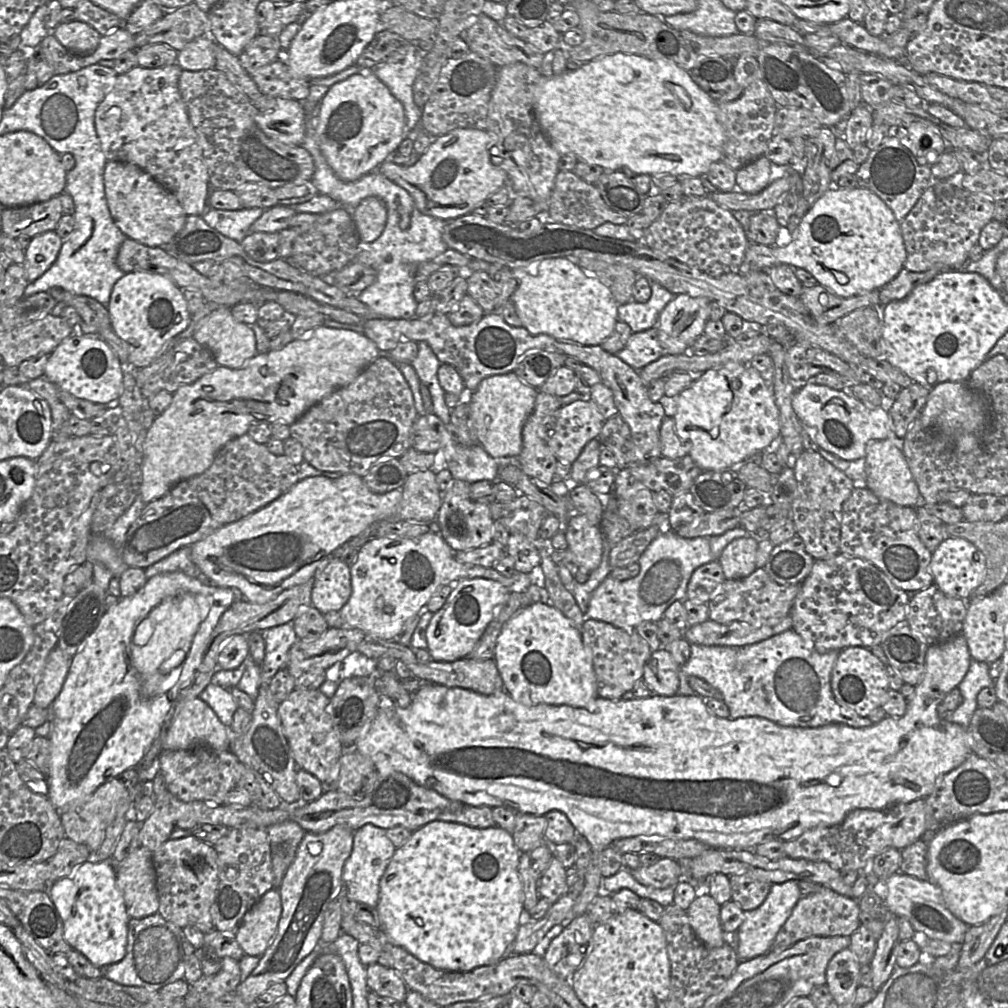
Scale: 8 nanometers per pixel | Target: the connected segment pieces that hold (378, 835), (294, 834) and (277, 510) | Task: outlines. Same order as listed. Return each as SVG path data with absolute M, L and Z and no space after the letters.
M367 823L354 832L352 851L342 870L343 883L347 887L347 897L359 904L377 907L380 879L388 866L396 847L386 836L386 830Z
M284 821L271 825L266 828L266 831L271 846L271 857L273 850L281 848L285 852L285 863L291 864L295 857L296 850L304 837L305 831L294 821Z
M342 474L337 479L326 478L324 476L308 477L299 480L289 490L287 490L285 493L280 495L278 498L276 498L266 506L258 509L257 511L242 519L216 529L215 531L205 536L203 539L192 544L190 546L191 558L200 569L203 576L215 586L232 588L239 595L238 598L244 598L251 603L263 604L270 601L279 593L290 587L300 585L311 579L314 579L319 570L323 569L331 560L331 558L329 558L329 555L336 548L348 542L351 538L360 534L372 523L389 518L394 515L394 513L397 511L397 506L402 499L402 495L403 493L401 491L401 488L392 490L384 494L375 494L365 486L362 477L356 474Z

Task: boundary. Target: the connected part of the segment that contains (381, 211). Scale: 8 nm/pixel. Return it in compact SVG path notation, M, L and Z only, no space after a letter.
M370 196L363 199L352 211L352 218L360 241L371 243L377 240L385 229L387 208L383 200Z

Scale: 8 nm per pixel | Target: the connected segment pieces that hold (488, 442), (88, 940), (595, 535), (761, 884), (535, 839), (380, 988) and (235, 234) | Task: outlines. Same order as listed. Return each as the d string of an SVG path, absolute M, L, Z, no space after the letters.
M514 372L494 375L483 379L471 393L466 392L469 419L473 423L479 445L493 458L518 458L522 451L522 429L534 409L538 389L526 385Z
M87 860L71 875L54 882L47 891L62 919L64 939L72 949L81 952L95 966L104 967L104 971L108 965L125 957L130 917L126 911L123 894L116 883L116 867L110 860Z
M579 513L563 525L567 549L576 557L578 571L591 573L599 566L603 553L603 535L599 526L594 526Z
M753 873L733 874L729 878L731 900L738 903L744 912L758 908L765 901L772 886Z
M515 813L515 828L512 837L518 849L529 853L543 843L546 825L545 815Z
M372 964L366 968L366 983L369 991L388 1000L404 1003L408 987L391 967Z
M262 208L207 209L201 217L213 229L240 243L250 233L250 226L263 214L264 210Z

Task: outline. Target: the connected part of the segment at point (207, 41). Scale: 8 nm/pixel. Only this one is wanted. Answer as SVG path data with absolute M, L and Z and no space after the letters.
M202 35L190 41L178 51L177 64L182 70L199 71L215 67L213 53L214 40L209 35Z

